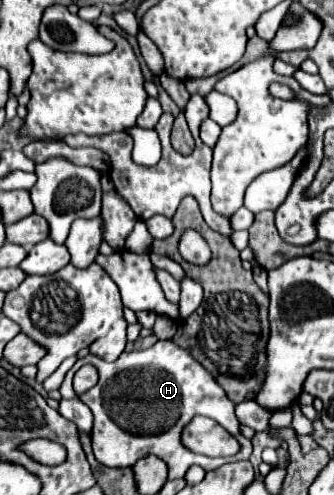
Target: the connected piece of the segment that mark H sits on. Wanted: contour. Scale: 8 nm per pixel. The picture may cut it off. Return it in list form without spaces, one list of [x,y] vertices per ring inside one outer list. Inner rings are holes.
[[[169,339],[167,341],[157,341],[153,347],[149,347],[145,351],[123,353],[113,363],[107,363],[107,361],[103,361],[103,359],[89,353],[87,357],[79,359],[73,365],[73,369],[65,375],[65,381],[61,383],[61,389],[59,389],[63,399],[71,399],[75,395],[71,379],[73,379],[73,373],[85,363],[95,365],[97,371],[99,371],[99,383],[93,389],[89,389],[87,393],[83,393],[81,401],[93,411],[93,417],[95,417],[95,427],[91,431],[93,451],[95,451],[97,461],[101,461],[103,465],[107,465],[107,467],[131,467],[143,455],[157,455],[159,459],[163,459],[167,463],[169,479],[179,479],[179,477],[185,477],[185,473],[187,473],[187,469],[191,465],[201,465],[203,469],[207,467],[205,471],[213,471],[213,469],[217,469],[217,467],[221,467],[225,463],[249,459],[253,447],[251,447],[251,441],[245,439],[241,435],[241,431],[239,431],[239,421],[235,417],[235,403],[227,397],[227,393],[221,389],[221,385],[217,385],[217,381],[213,381],[213,375],[209,371],[205,371],[205,367],[199,365],[199,361],[189,357],[189,353],[185,353],[185,349],[177,347],[173,341],[169,341]],[[195,415],[211,417],[221,427],[227,427],[229,433],[241,443],[241,451],[237,455],[233,455],[233,457],[211,459],[211,457],[203,457],[203,455],[197,455],[197,453],[191,453],[189,449],[185,449],[181,445],[181,431]]]

